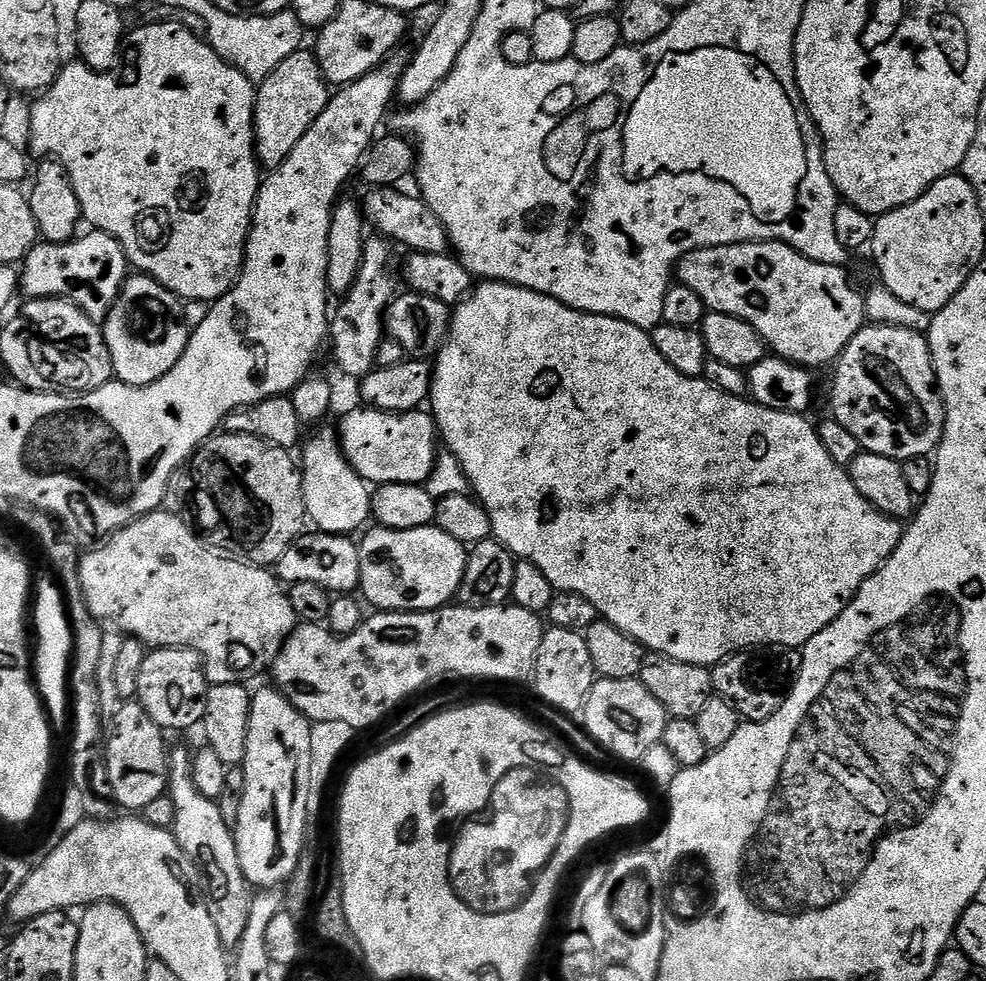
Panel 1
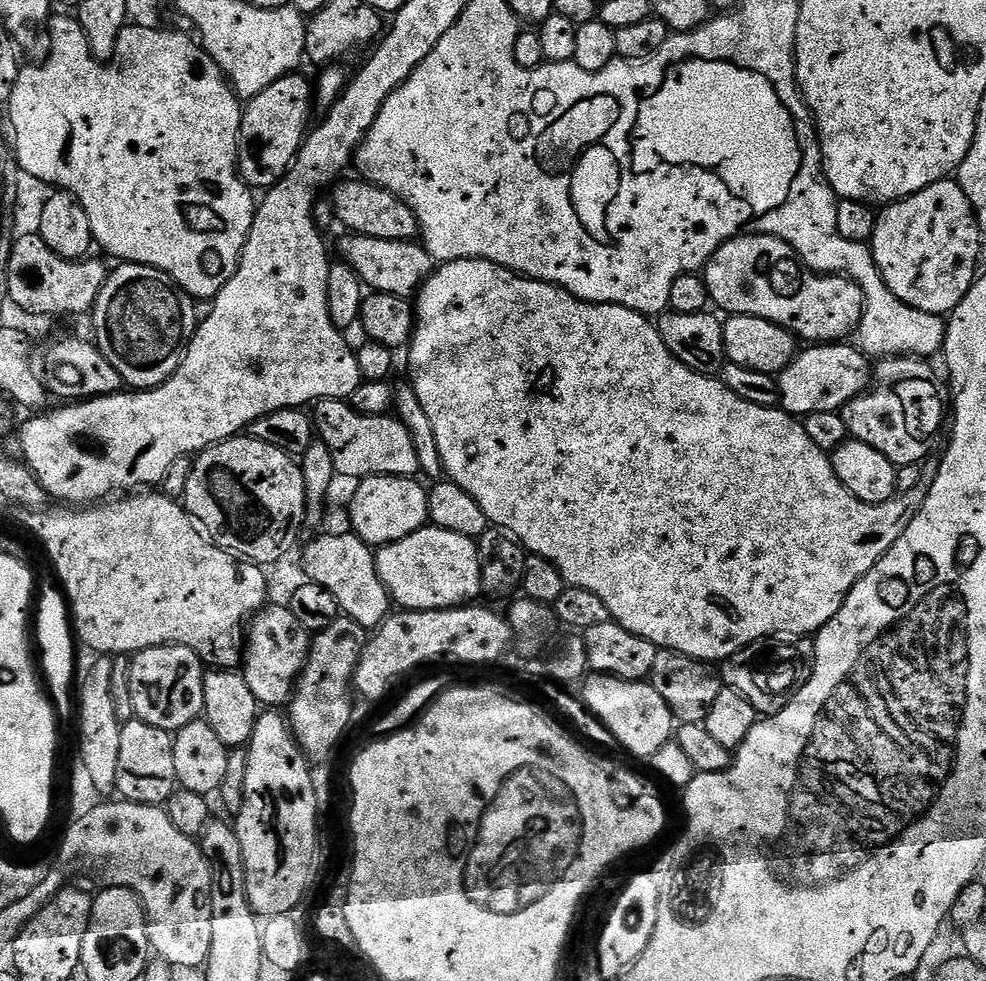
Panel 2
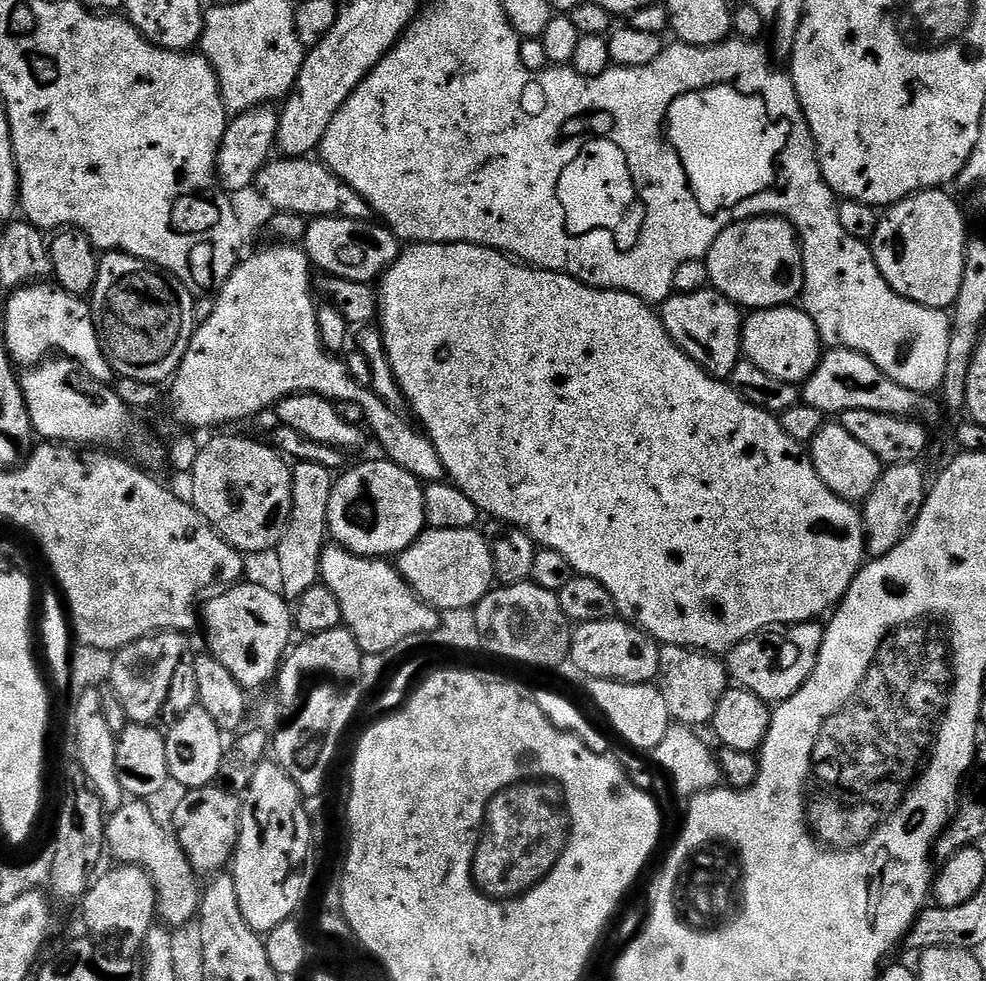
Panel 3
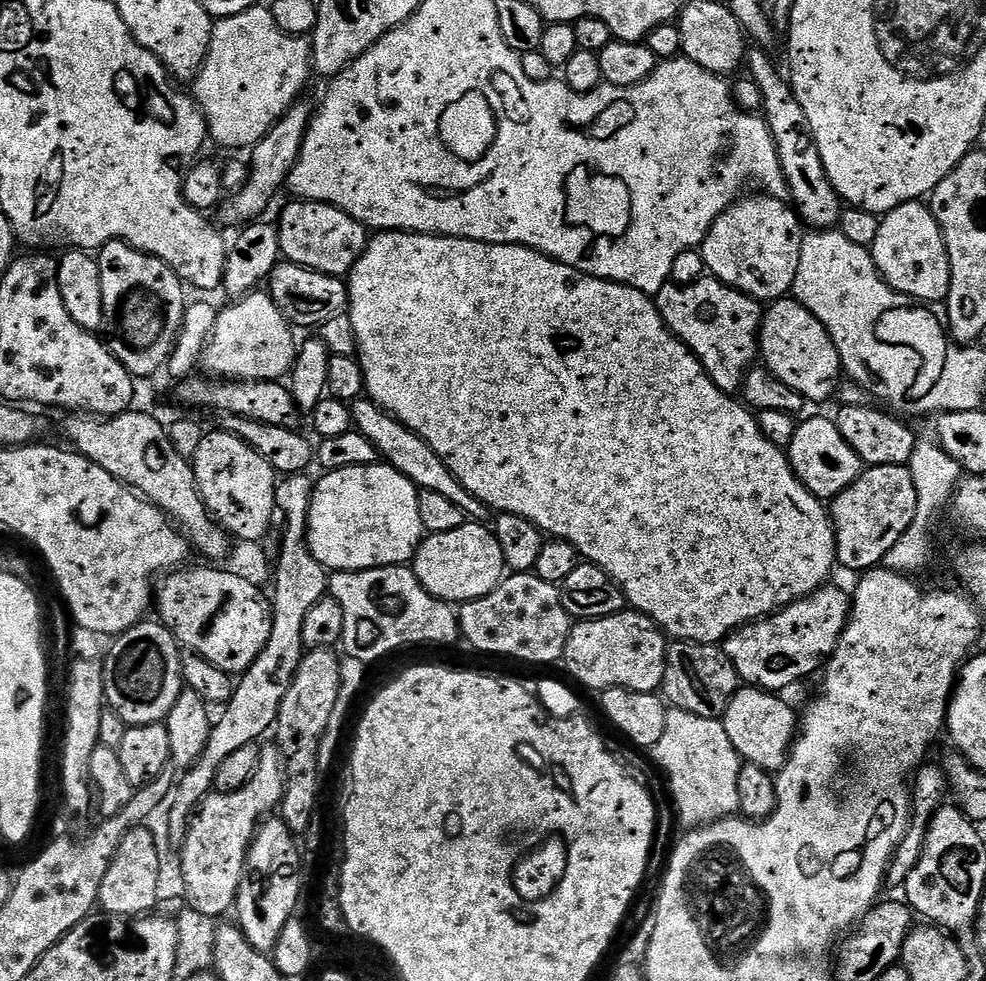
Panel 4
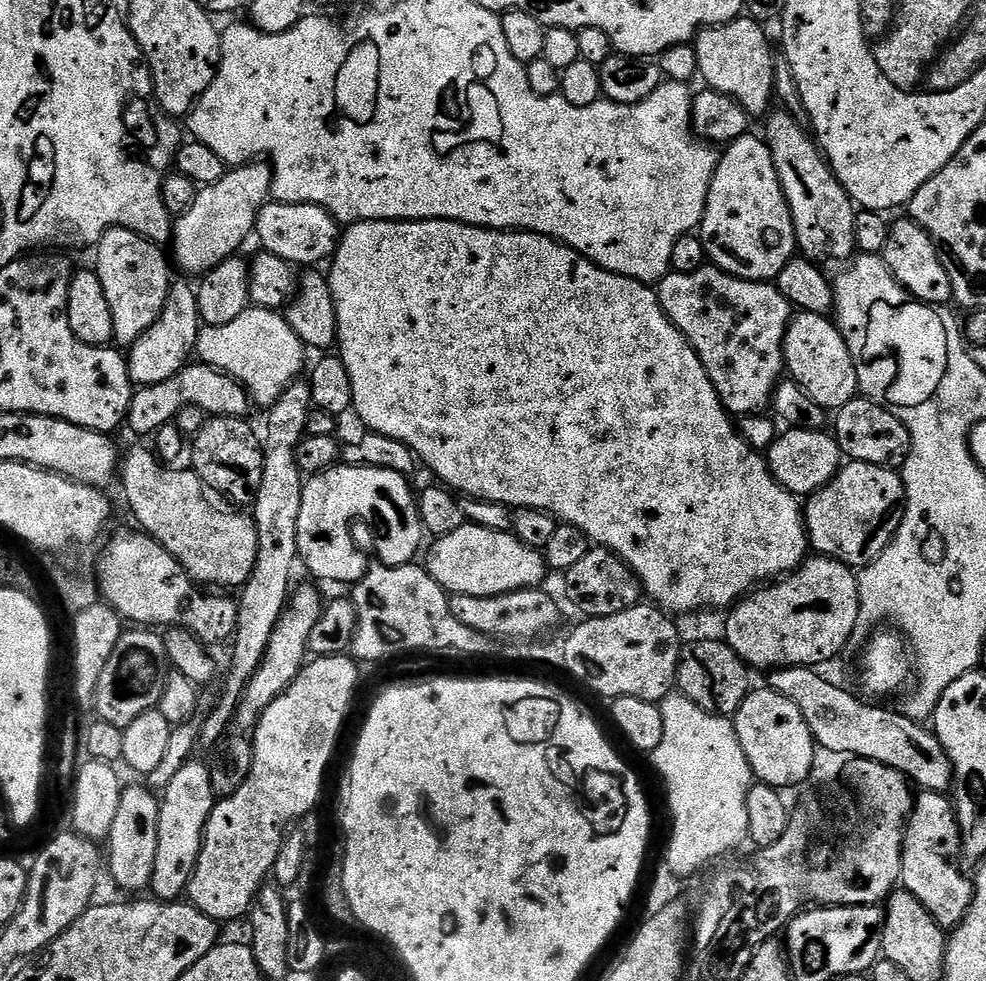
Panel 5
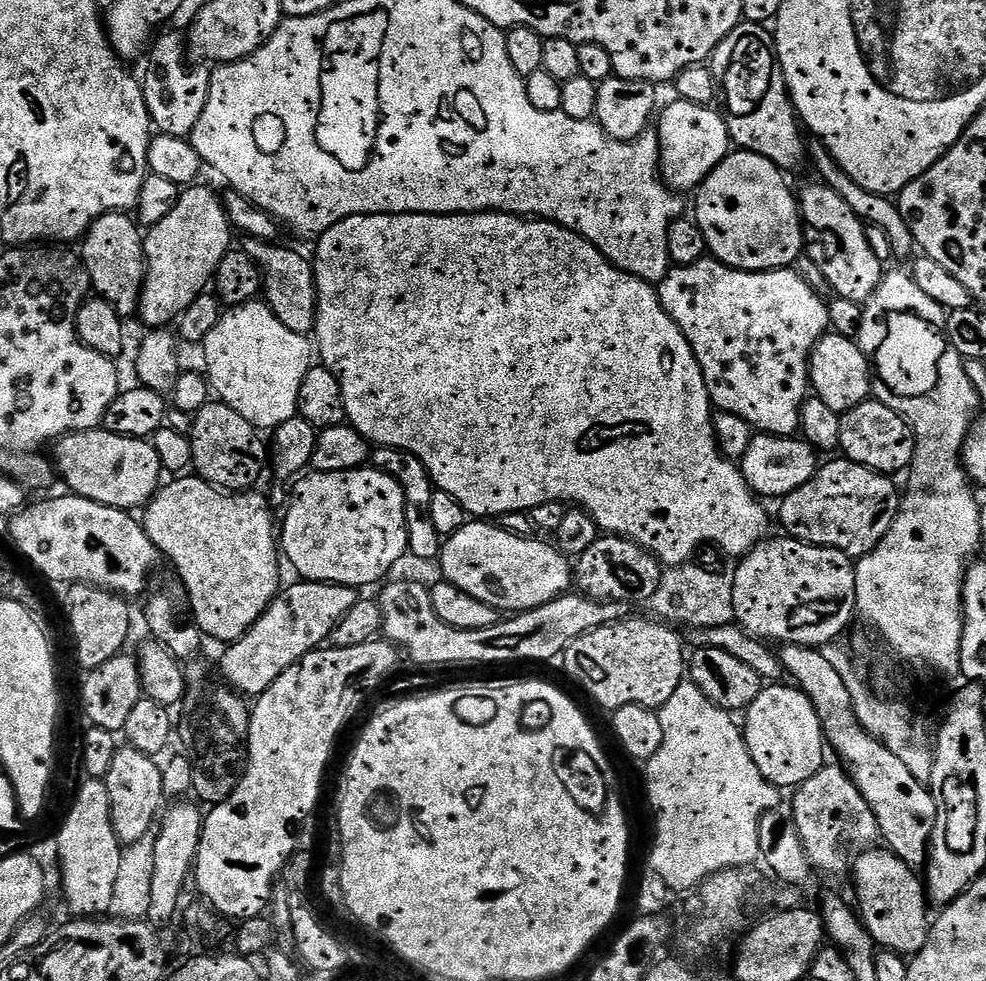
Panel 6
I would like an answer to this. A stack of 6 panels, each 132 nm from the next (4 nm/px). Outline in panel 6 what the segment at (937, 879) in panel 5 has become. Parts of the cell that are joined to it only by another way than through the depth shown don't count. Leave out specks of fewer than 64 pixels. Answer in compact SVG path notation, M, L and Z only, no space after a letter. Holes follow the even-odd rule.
M785 644L779 649L778 655L785 673L797 680L793 681L798 685L801 692L807 694L810 702L816 707L820 725L824 727L824 739L827 747L831 751L833 748L840 755L839 763L843 765L848 775L853 778L866 802L869 803L880 827L883 843L888 843L885 845L890 851L902 862L906 862L909 868L913 870L923 869L928 859L928 850L932 842L934 826L936 825L938 800L933 789L928 784L918 782L918 778L914 778L914 774L910 774L906 762L902 762L902 758L898 758L898 754L894 754L880 739L870 735L862 727L859 718L856 716L856 710L852 707L850 690L846 690L846 682L842 682L842 674L838 674L838 670L834 670L834 666L824 657L824 653L819 647L806 644Z

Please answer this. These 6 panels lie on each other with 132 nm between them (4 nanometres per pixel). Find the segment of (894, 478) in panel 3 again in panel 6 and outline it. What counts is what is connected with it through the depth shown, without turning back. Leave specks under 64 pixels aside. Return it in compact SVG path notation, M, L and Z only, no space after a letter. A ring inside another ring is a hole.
M847 458L821 463L806 486L798 486L780 504L780 524L789 537L805 544L837 548L857 560L885 536L899 512L901 493L887 473L876 472Z

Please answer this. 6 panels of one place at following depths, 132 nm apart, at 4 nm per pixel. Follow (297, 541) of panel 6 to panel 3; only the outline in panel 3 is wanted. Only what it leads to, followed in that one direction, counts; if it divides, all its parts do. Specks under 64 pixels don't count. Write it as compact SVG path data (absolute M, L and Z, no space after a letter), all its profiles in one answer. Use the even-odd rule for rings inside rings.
M386 458L379 459L368 460L357 468L349 467L335 477L328 531L339 547L356 556L396 558L425 531L424 490L421 481L402 470L402 466Z

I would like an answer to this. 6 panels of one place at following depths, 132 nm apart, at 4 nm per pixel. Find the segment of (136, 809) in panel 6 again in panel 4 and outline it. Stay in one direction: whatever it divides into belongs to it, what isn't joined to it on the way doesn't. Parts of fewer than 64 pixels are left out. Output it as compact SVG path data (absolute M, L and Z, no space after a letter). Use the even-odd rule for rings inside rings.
M148 826L132 828L126 838L122 838L122 846L118 846L118 854L114 854L110 870L106 870L106 878L102 878L98 904L105 913L113 916L142 916L151 913L161 900L160 848L150 829Z

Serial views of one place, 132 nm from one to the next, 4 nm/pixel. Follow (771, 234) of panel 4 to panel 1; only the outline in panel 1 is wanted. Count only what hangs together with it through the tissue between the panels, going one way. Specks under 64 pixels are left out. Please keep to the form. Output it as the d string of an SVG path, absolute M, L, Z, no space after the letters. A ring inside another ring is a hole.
M753 242L751 244L723 244L713 248L699 248L686 254L676 265L674 276L679 283L690 286L702 298L708 312L730 314L742 318L764 339L765 345L782 360L817 370L840 359L844 347L866 323L866 300L856 293L848 281L845 269L839 264L823 264L795 252L789 244Z

